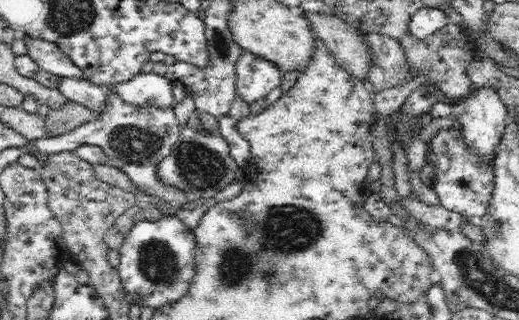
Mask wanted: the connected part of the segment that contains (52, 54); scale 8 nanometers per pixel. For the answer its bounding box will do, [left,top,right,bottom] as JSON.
[19,32,86,79]

